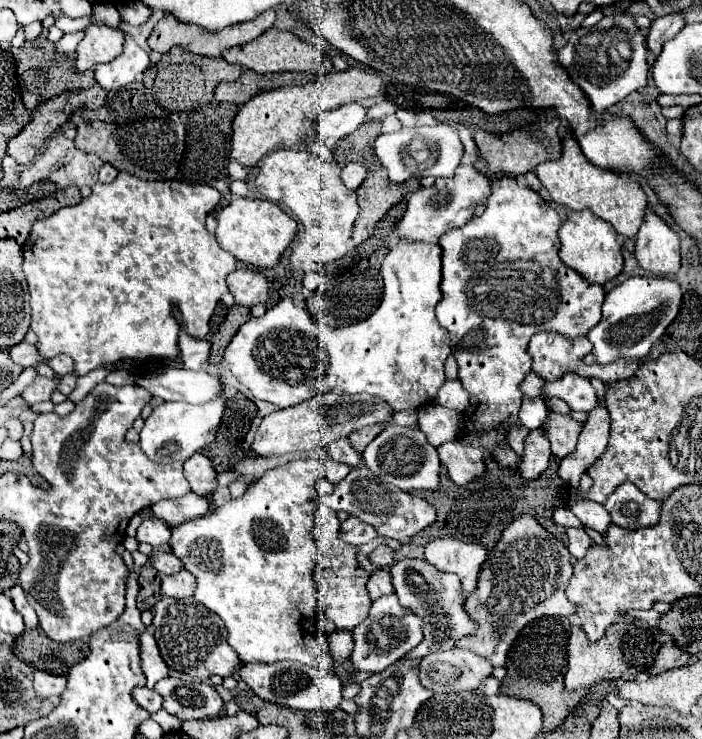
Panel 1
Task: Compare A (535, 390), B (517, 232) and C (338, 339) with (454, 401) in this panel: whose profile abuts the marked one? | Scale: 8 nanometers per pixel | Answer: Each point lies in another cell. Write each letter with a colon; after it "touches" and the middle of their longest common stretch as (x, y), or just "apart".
A: apart
B: touches (466, 391)
C: touches (439, 390)

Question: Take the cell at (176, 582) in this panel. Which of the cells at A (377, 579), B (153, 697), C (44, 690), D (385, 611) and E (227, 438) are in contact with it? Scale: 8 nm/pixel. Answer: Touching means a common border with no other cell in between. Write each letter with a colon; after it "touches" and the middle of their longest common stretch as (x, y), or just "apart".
A: apart
B: apart
C: apart
D: apart
E: apart

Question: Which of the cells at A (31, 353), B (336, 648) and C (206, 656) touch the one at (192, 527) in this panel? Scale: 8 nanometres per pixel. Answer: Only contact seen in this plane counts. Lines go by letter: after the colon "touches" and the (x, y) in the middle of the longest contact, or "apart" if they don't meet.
A: apart
B: touches (329, 648)
C: touches (224, 626)

